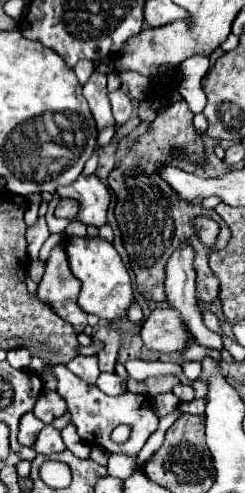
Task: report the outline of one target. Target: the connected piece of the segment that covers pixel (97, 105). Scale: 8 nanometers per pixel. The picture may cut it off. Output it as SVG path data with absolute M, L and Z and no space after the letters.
M93 72L89 82L83 86L83 96L89 102L91 114L97 122L97 130L103 130L107 126L115 126L115 118L111 114L111 104L107 98L107 76L101 72Z

